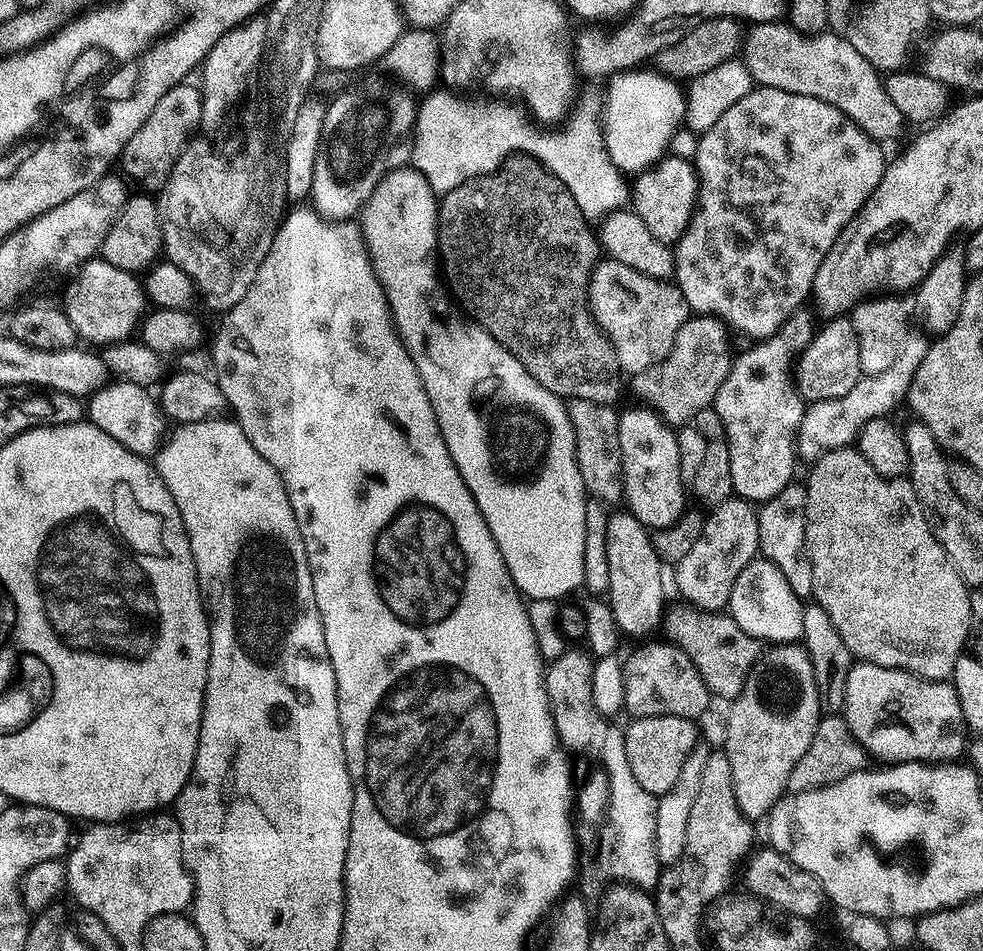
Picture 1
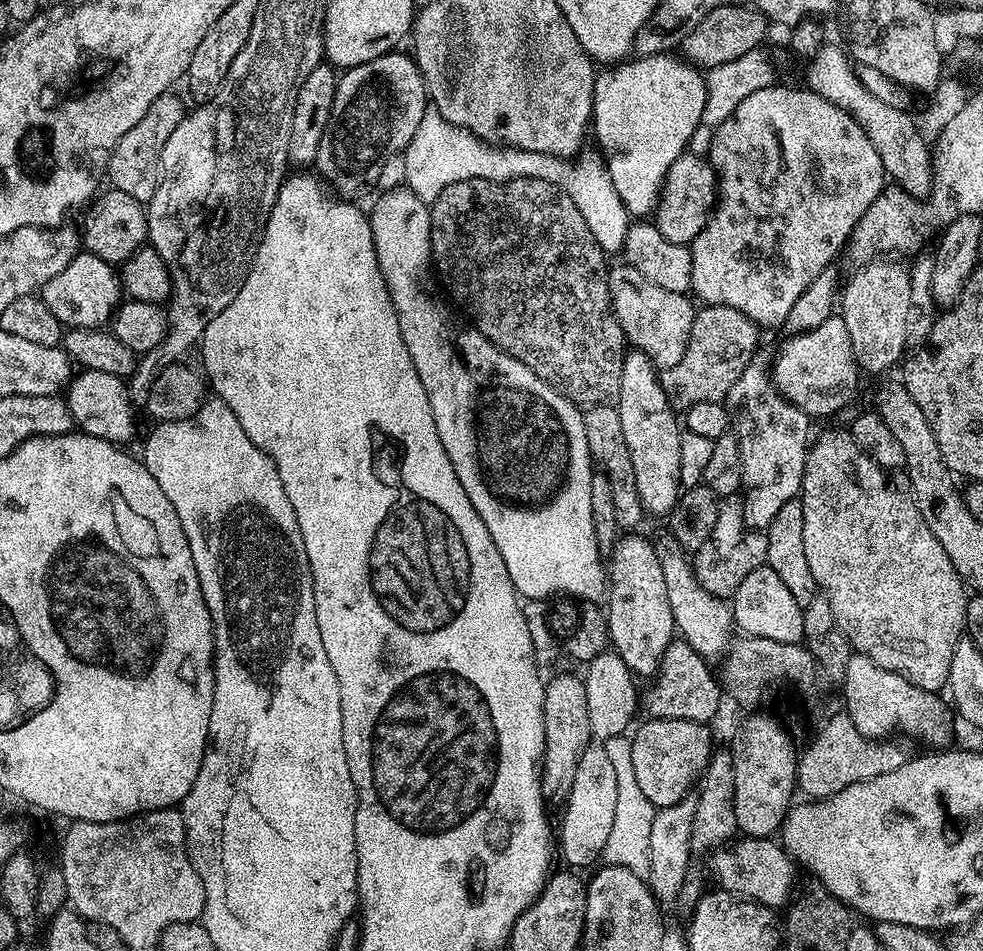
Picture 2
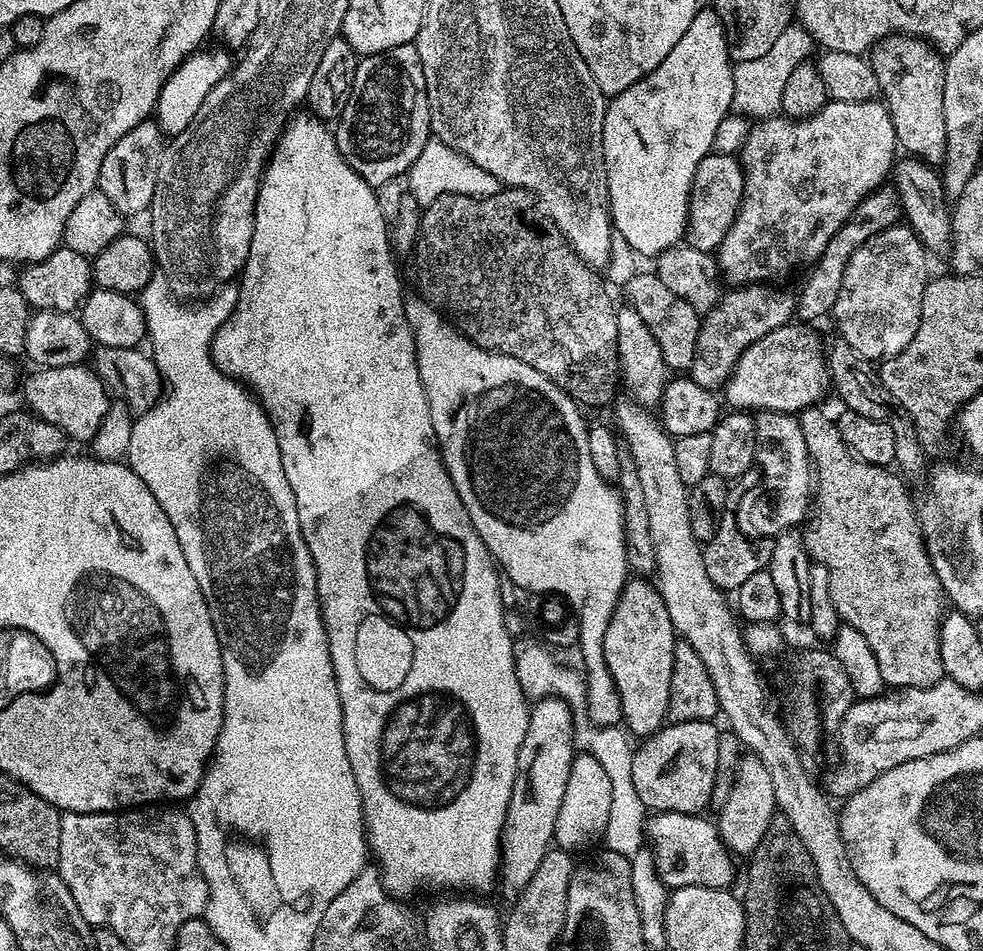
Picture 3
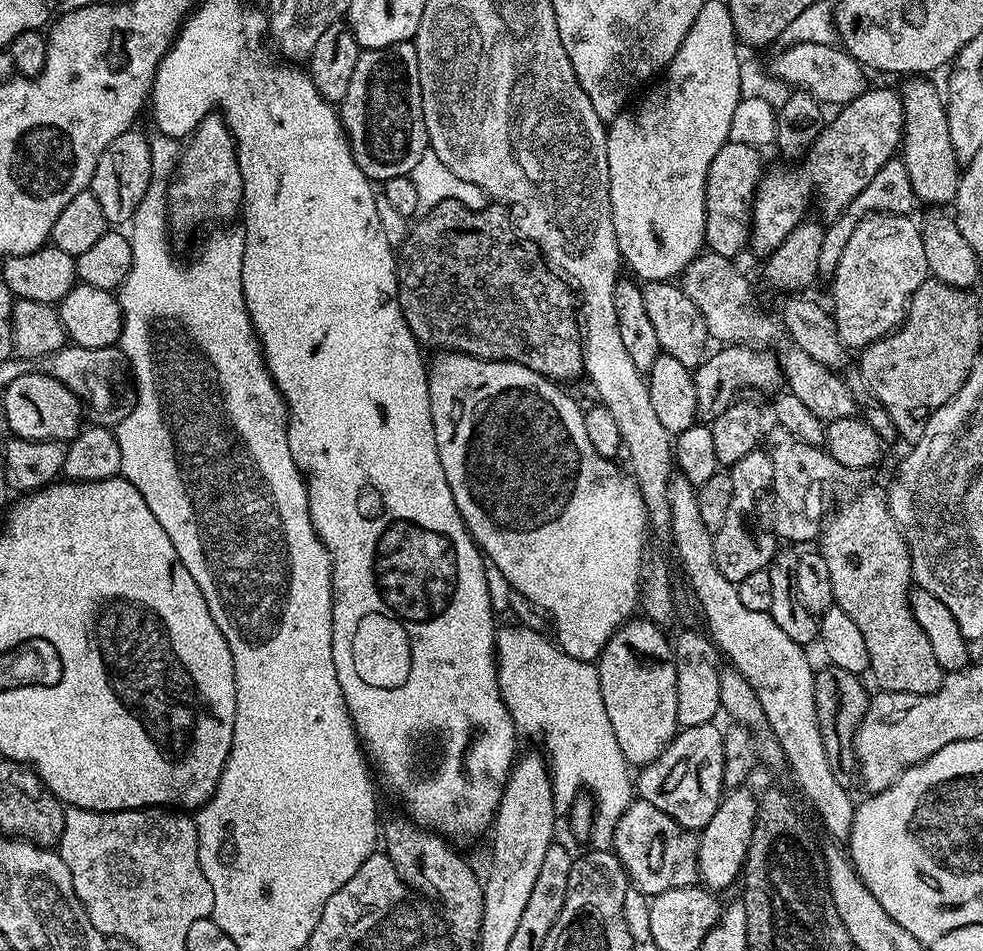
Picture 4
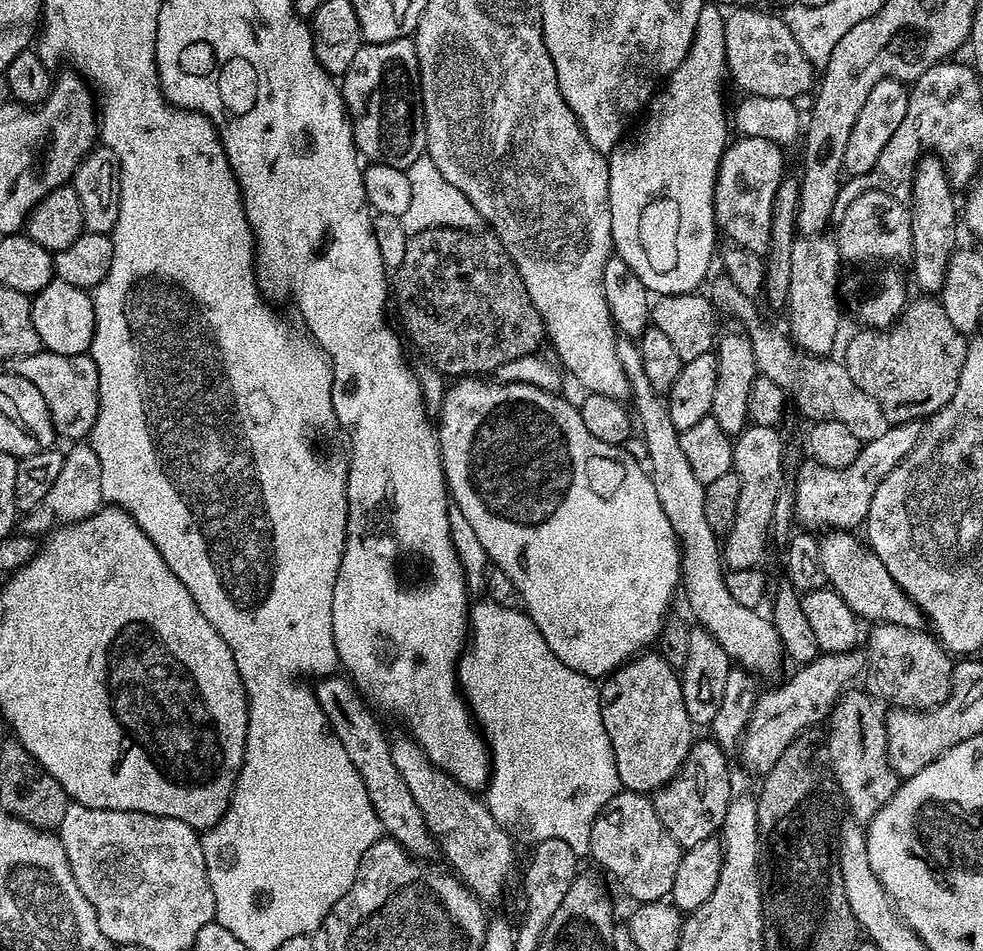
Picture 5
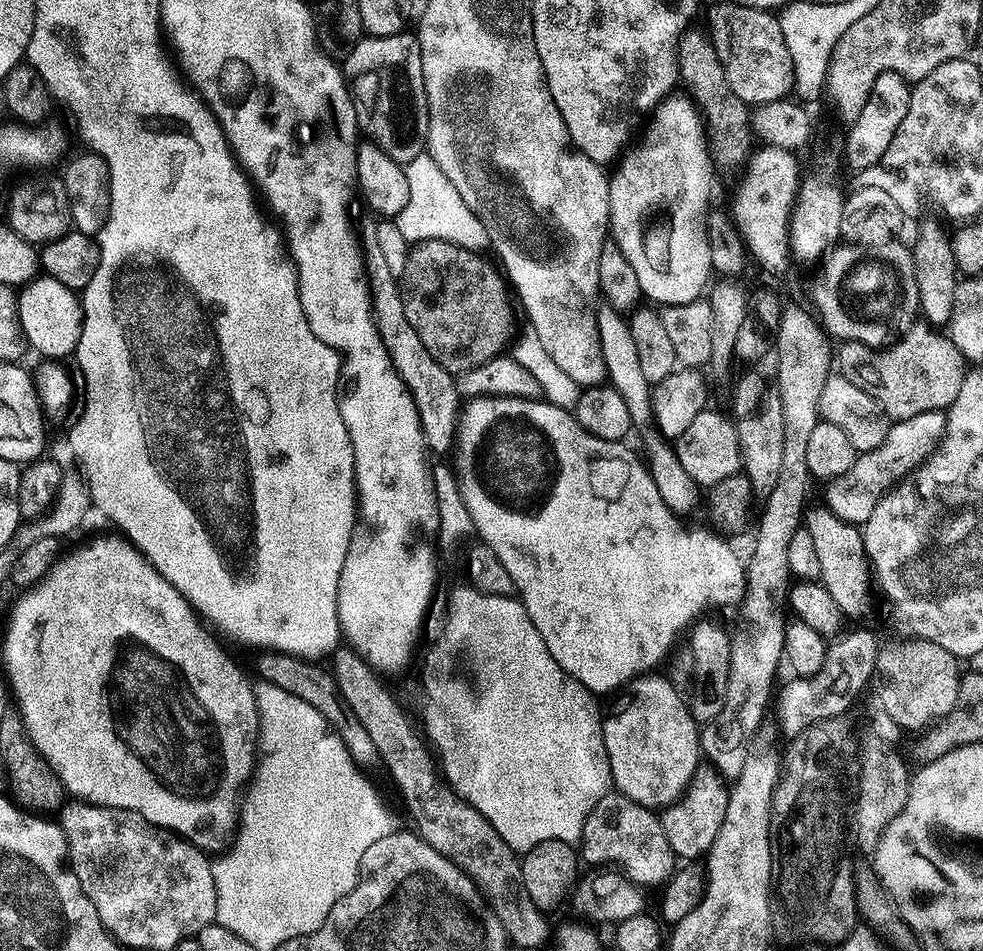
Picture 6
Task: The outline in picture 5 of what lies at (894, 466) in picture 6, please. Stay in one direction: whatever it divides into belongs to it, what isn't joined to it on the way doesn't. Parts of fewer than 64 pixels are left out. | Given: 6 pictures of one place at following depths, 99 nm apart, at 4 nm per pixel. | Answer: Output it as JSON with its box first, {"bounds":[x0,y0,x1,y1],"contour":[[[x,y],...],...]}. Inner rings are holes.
{"bounds":[790,420,921,530],"contour":[[[911,420],[905,424],[892,424],[882,438],[867,441],[861,447],[858,458],[850,466],[827,468],[811,458],[796,472],[796,485],[790,488],[792,493],[792,510],[797,525],[808,530],[856,530],[868,519],[870,498],[874,490],[882,486],[882,478],[894,470],[914,450],[920,441],[921,421]]]}

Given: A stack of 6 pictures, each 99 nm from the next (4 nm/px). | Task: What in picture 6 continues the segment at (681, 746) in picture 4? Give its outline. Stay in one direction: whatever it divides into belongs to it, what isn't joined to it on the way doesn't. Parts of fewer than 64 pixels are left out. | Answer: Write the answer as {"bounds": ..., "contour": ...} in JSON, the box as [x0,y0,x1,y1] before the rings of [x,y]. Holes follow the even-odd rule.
{"bounds":[662,766,728,862],"contour":[[[701,766],[692,775],[692,781],[680,800],[663,811],[662,823],[666,842],[670,842],[670,850],[681,861],[696,862],[699,856],[700,859],[707,857],[710,846],[714,846],[714,838],[722,827],[722,818],[726,818],[728,793],[715,769]]]}

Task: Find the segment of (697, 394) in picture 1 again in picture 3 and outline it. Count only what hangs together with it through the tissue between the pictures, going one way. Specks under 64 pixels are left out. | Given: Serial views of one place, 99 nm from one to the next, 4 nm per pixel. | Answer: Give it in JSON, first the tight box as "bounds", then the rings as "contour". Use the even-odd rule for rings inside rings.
{"bounds":[690,284,796,389],"contour":[[[752,284],[725,291],[719,303],[703,313],[698,346],[690,369],[690,378],[698,382],[698,386],[723,389],[736,369],[741,354],[754,342],[758,342],[758,338],[770,334],[770,330],[778,330],[793,319],[796,296],[788,292],[768,293],[768,290],[763,284]]]}

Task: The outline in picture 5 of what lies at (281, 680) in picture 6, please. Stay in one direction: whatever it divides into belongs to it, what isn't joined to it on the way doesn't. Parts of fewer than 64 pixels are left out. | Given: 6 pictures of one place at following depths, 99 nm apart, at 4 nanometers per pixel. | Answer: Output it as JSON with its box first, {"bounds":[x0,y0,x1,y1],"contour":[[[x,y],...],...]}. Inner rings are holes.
{"bounds":[314,675,438,861],"contour":[[[347,675],[321,676],[315,681],[314,691],[327,727],[338,738],[342,750],[346,750],[354,770],[358,770],[366,786],[370,806],[378,818],[383,835],[398,842],[417,860],[431,861],[431,856],[436,856],[438,852],[436,840],[426,826],[426,818],[422,818],[422,810],[418,810],[418,802],[414,802],[414,794],[410,794],[410,786],[406,786],[406,778],[402,778],[402,770],[394,766],[390,736],[376,721],[377,713],[369,707],[360,689]]]}

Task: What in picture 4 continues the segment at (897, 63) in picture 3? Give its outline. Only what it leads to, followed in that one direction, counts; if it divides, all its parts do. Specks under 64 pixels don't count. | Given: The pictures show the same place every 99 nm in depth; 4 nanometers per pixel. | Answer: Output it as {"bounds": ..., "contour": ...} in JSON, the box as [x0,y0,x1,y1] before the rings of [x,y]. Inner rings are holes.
{"bounds":[899,78,962,206],"contour":[[[908,78],[904,85],[899,85],[900,101],[904,107],[904,134],[902,137],[902,159],[908,171],[908,181],[912,187],[913,197],[924,206],[948,206],[956,199],[960,185],[962,164],[956,160],[954,148],[950,142],[950,127],[947,125],[947,110],[942,92],[931,84],[928,78]]]}

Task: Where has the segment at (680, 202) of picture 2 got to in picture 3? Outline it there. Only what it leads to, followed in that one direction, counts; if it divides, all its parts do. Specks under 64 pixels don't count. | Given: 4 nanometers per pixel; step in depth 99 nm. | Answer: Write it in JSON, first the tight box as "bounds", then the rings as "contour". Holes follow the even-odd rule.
{"bounds":[686,154,744,254],"contour":[[[710,154],[702,158],[692,186],[698,190],[698,195],[688,199],[686,244],[694,250],[712,254],[719,248],[740,209],[744,197],[744,168],[735,155]]]}

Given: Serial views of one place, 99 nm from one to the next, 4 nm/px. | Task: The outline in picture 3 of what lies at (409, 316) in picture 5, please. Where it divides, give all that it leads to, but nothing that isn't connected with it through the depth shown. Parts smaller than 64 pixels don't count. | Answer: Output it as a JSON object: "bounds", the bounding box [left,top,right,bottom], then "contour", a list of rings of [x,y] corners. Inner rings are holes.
{"bounds":[410,188,618,408],"contour":[[[508,188],[507,190],[495,192],[492,196],[467,196],[466,194],[446,194],[444,192],[438,198],[434,198],[434,202],[430,202],[423,211],[420,212],[420,225],[418,226],[418,234],[416,235],[416,243],[413,244],[410,249],[410,255],[412,255],[412,272],[416,275],[417,286],[420,287],[419,295],[427,300],[433,308],[443,313],[466,339],[473,340],[478,347],[485,348],[487,352],[501,352],[510,358],[518,358],[518,362],[526,362],[526,366],[534,366],[534,370],[538,370],[538,374],[542,374],[550,382],[554,382],[556,387],[561,388],[571,400],[576,401],[577,405],[585,406],[584,404],[589,404],[592,408],[600,408],[603,404],[608,403],[611,405],[613,403],[612,395],[616,392],[616,384],[618,388],[618,361],[616,358],[616,339],[618,338],[618,322],[616,321],[617,305],[615,303],[612,304],[611,298],[608,297],[607,290],[596,281],[597,273],[589,268],[588,265],[572,251],[572,247],[570,247],[568,241],[565,240],[563,236],[553,234],[551,231],[548,231],[549,233],[539,232],[538,229],[531,228],[531,226],[524,221],[524,211],[528,208],[528,200],[530,201],[529,193],[525,192],[523,188]]]}

